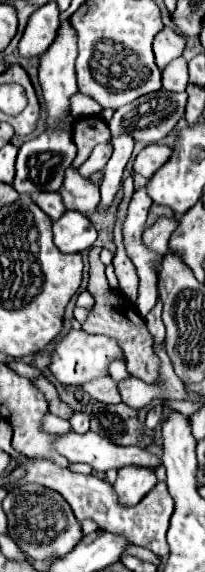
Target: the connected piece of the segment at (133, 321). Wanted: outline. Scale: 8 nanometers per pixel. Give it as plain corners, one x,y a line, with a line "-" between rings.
91,248
91,252
89,252
89,266
91,268
89,268
87,290
95,298
95,308
89,312
89,316
83,324
83,330
89,334
105,334
105,336
119,340
119,346
123,348
123,354
125,354
129,374
147,382
147,384
157,382
159,358
153,354
153,336
149,334
145,320
139,316
139,312
135,312
135,304
129,302
125,296
121,296
117,290
111,290
111,286
105,278
105,268
99,258
99,252
101,252
101,248

